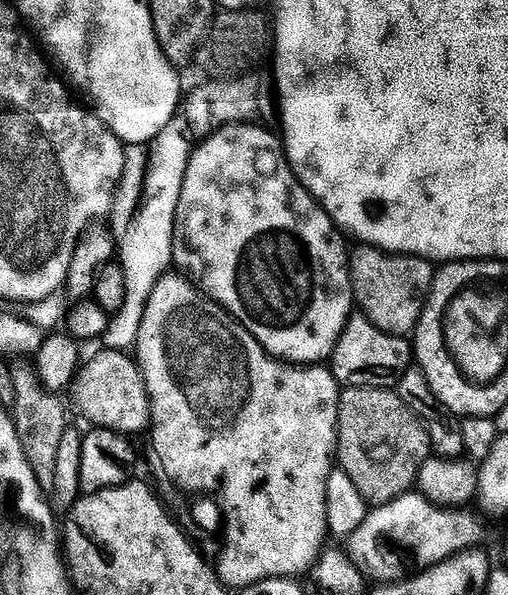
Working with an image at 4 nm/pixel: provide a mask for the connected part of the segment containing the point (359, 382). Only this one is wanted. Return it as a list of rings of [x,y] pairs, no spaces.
[[[364,314],[352,315],[339,335],[335,351],[329,357],[329,367],[335,375],[335,381],[349,388],[394,389],[412,364],[412,341],[377,327]]]

